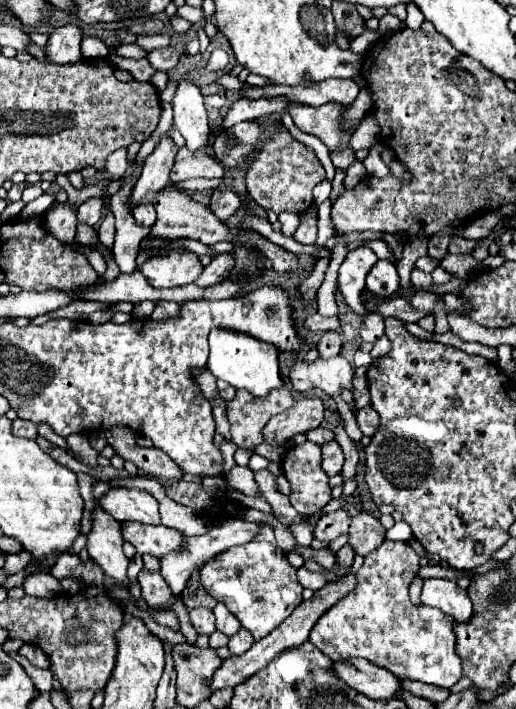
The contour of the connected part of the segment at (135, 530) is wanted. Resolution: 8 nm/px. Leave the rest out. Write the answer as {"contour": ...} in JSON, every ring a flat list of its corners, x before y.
{"contour":[[122,521,122,537,136,547,136,551,162,557,182,545,182,533,164,525,142,525,138,521]]}

